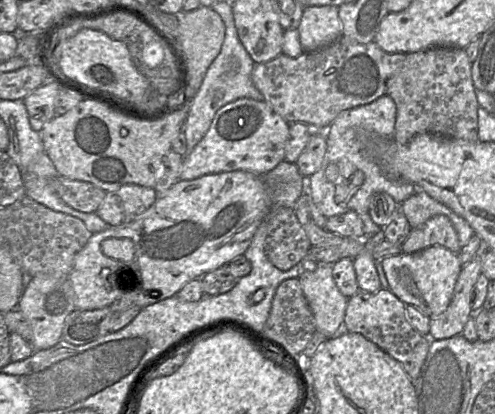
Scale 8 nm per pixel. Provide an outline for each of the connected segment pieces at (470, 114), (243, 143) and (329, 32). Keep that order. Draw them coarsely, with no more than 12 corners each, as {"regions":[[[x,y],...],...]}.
{"regions":[[[464,49],[406,54],[386,82],[393,140],[478,142]],[[264,100],[216,112],[179,180],[282,161],[289,125]],[[305,7],[297,30],[303,52],[337,41],[338,7]]]}

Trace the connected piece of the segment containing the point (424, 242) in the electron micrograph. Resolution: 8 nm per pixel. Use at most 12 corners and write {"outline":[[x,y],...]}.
{"outline":[[445,215],[411,229],[401,253],[435,245],[455,254],[462,249],[457,231]]}

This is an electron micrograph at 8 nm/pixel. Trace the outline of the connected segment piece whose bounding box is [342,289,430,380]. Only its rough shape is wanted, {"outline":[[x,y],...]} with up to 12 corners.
{"outline":[[390,289],[348,298],[342,330],[416,380],[430,347]]}

